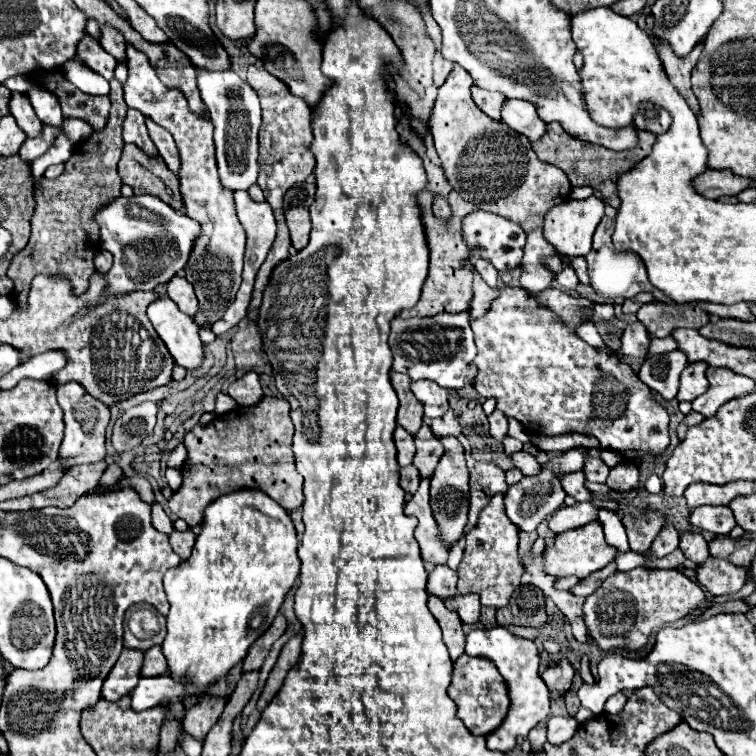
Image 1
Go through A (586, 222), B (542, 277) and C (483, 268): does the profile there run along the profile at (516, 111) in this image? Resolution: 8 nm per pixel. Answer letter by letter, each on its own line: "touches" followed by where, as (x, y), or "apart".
A: apart
B: touches (516, 131)
C: apart

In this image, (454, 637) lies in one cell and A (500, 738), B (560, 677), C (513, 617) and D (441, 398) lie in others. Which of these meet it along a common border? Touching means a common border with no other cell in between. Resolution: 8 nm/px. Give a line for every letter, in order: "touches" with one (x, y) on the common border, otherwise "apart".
A: touches (464, 644)
B: apart
C: apart
D: apart

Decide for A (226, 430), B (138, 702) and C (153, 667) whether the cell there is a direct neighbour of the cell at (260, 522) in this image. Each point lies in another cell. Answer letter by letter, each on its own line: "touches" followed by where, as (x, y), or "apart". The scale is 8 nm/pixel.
A: touches (240, 489)
B: touches (181, 676)
C: touches (165, 657)

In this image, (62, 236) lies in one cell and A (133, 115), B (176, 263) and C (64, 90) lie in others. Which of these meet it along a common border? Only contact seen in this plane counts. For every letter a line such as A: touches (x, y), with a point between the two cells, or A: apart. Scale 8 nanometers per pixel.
A: touches (122, 125)
B: touches (97, 222)
C: touches (108, 114)

